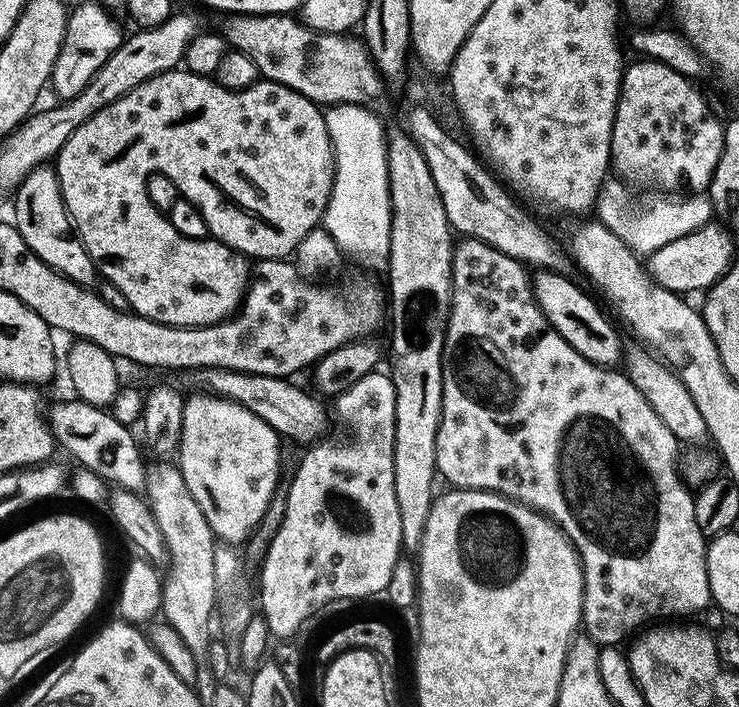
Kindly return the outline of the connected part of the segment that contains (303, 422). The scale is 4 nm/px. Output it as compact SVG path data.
M199 368L187 371L182 379L185 384L183 387L190 388L189 391L207 390L211 395L246 406L251 413L262 418L286 440L289 437L296 442L313 443L321 437L319 435L326 426L326 412L320 404L322 402L315 395L312 395L313 397L308 395L306 391L292 384L294 382L285 377L250 375L240 371L226 371L225 368Z

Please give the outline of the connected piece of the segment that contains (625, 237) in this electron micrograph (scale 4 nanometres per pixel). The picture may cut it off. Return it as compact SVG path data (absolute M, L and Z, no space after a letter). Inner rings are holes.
M612 178L601 187L594 203L594 212L601 224L614 233L626 247L637 254L651 254L666 242L674 242L674 238L682 238L701 224L713 219L712 201L704 194L656 194L653 200L645 202L641 208L635 208L632 200L624 190L625 185L619 179Z

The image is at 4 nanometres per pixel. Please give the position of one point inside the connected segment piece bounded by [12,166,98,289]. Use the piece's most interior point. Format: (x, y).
(42, 220)

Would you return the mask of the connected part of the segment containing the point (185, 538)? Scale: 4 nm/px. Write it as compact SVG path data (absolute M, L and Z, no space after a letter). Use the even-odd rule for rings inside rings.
M152 466L147 469L146 500L152 509L154 518L157 519L162 535L164 535L170 561L170 567L167 569L167 572L169 571L168 576L166 572L166 579L163 581L162 616L166 623L180 634L184 644L190 648L198 667L203 667L207 663L208 648L212 639L212 633L210 633L210 622L212 620L213 623L214 620L212 611L215 610L216 598L218 599L214 578L214 554L218 541L212 535L210 522L206 522L206 514L202 514L198 502L194 502L194 494L190 494L190 490L184 481L184 475L180 473L179 467L154 467L158 468Z

